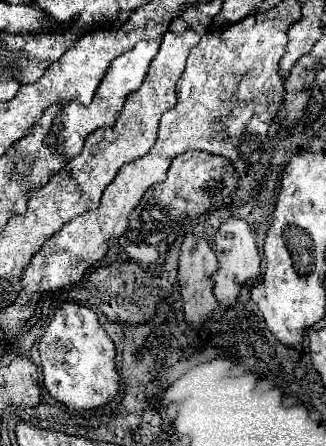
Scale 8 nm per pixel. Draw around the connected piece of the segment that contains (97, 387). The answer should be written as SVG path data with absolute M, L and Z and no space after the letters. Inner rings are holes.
M64 303L54 311L54 319L46 327L40 341L40 357L44 385L50 397L70 409L96 409L114 401L120 391L120 375L116 370L114 344L92 309Z

